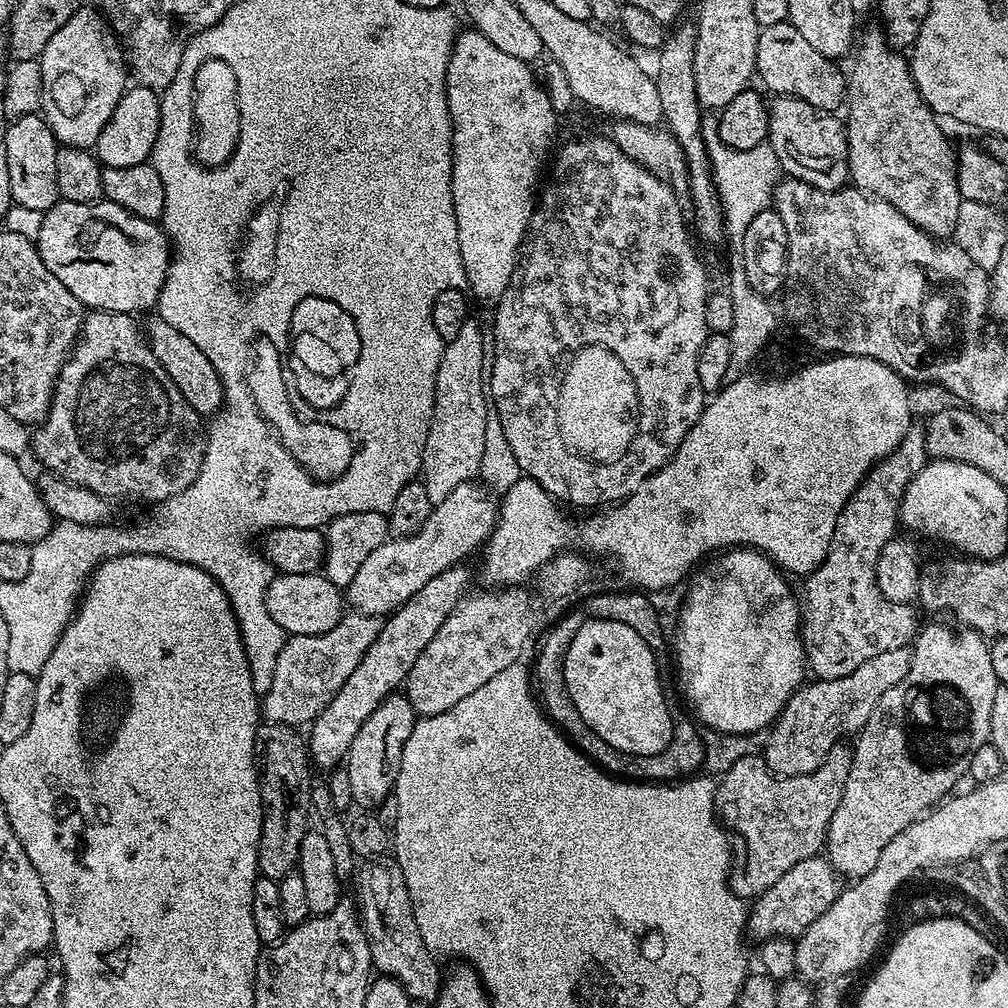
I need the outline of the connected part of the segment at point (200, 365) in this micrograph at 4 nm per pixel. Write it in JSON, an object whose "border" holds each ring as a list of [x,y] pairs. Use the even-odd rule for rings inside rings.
{"border":[[[158,314],[153,315],[148,328],[146,324],[146,339],[162,370],[166,370],[174,386],[182,390],[182,398],[186,398],[186,402],[201,418],[215,417],[226,403],[226,386],[218,378],[214,362],[210,362],[210,358],[206,358],[206,354],[202,354],[202,350],[198,350],[198,346],[194,346],[190,338],[186,338],[186,334],[178,334],[178,330],[174,330],[174,326],[170,326],[170,322],[166,322]]]}

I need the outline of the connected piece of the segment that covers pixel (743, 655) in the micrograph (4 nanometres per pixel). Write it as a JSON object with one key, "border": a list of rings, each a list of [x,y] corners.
{"border":[[[734,548],[712,559],[691,577],[690,590],[681,605],[674,653],[678,682],[683,696],[696,711],[695,719],[705,729],[735,736],[764,732],[806,678],[808,663],[802,637],[802,610],[784,580],[785,575],[763,553]]]}

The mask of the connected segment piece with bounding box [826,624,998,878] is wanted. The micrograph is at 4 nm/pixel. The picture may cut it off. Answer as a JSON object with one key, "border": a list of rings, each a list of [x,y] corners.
{"border":[[[928,624],[919,629],[906,678],[878,698],[878,706],[874,706],[870,718],[855,737],[852,769],[842,790],[842,802],[838,802],[834,818],[830,818],[826,841],[826,859],[841,877],[859,878],[870,874],[890,841],[937,807],[953,791],[951,788],[968,776],[970,758],[974,758],[978,746],[989,743],[990,710],[998,687],[992,650],[989,641],[979,632],[959,631],[955,632],[948,624]]]}

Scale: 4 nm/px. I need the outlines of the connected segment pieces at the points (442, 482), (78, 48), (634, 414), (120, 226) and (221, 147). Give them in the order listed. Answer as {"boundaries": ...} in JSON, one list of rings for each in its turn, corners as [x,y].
{"boundaries":[[[[470,318],[462,326],[461,333],[444,346],[436,379],[436,405],[432,411],[432,425],[428,427],[426,446],[420,463],[422,483],[426,486],[426,494],[430,494],[433,506],[441,504],[454,490],[458,490],[458,486],[473,483],[480,474],[487,420],[487,401],[483,397],[482,386],[482,338],[485,333],[485,329],[479,328],[475,319]]],[[[83,6],[54,34],[54,38],[46,43],[39,62],[42,70],[42,94],[44,95],[42,115],[48,121],[50,130],[56,135],[61,145],[69,148],[91,149],[96,139],[102,134],[106,122],[110,122],[110,114],[114,114],[122,94],[126,91],[124,54],[115,32],[108,27],[108,21],[97,9]]],[[[588,344],[581,348],[567,361],[560,377],[556,417],[564,445],[585,460],[593,460],[596,464],[613,464],[615,460],[627,456],[632,441],[636,439],[640,419],[640,399],[630,370],[626,370],[623,362],[601,344]]],[[[59,199],[56,205],[52,207],[51,212],[43,213],[41,220],[44,221],[41,222],[40,229],[34,232],[34,243],[40,252],[42,262],[46,262],[46,270],[50,270],[50,274],[54,274],[54,278],[58,278],[58,282],[62,282],[62,286],[66,286],[66,290],[70,290],[70,294],[74,294],[74,298],[78,298],[85,309],[97,312],[141,314],[140,312],[146,311],[147,308],[155,309],[159,305],[160,291],[168,277],[168,265],[170,263],[170,241],[163,227],[157,226],[153,221],[146,218],[138,218],[138,214],[130,214],[130,210],[122,210],[122,206],[105,199],[96,204],[83,204],[82,202]]],[[[204,60],[194,82],[196,95],[190,101],[194,117],[194,156],[205,166],[219,166],[234,154],[240,137],[238,86],[226,60]]]]}

